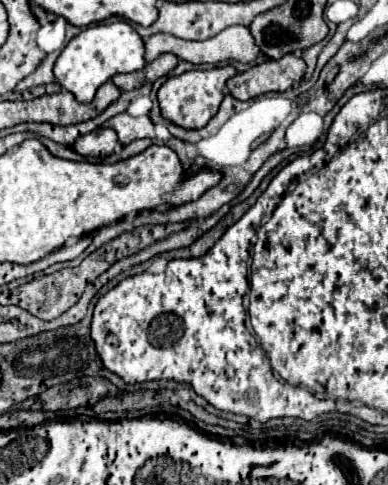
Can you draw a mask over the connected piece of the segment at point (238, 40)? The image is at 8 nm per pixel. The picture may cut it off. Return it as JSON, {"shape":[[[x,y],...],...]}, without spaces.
{"shape":[[[230,26],[226,30],[222,30],[220,34],[202,40],[202,42],[192,42],[192,40],[182,40],[176,38],[172,34],[154,34],[146,40],[146,62],[152,62],[154,58],[158,58],[164,52],[172,52],[176,54],[180,60],[192,62],[192,64],[216,64],[222,60],[238,60],[238,62],[254,62],[256,56],[260,54],[260,48],[256,46],[250,30],[246,26]]]}

